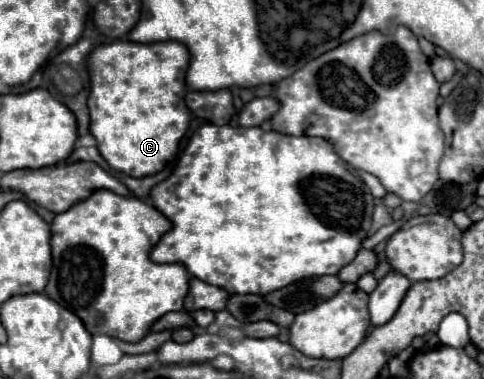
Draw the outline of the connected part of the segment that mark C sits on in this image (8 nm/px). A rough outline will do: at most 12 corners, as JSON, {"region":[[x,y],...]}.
{"region":[[180,42],[100,44],[90,132],[128,176],[190,126]]}

